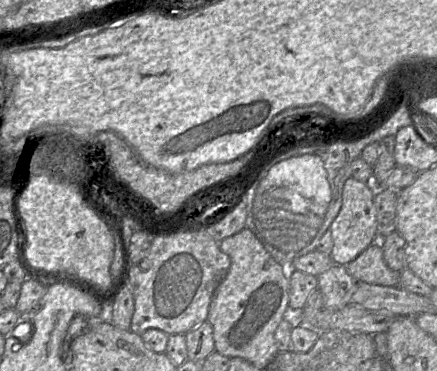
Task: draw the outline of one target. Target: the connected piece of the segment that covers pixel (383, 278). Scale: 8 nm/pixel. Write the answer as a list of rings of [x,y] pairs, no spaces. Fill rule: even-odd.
[[[376,240],[345,267],[357,282],[389,287],[399,285],[400,272],[387,266],[383,258],[381,240]]]

